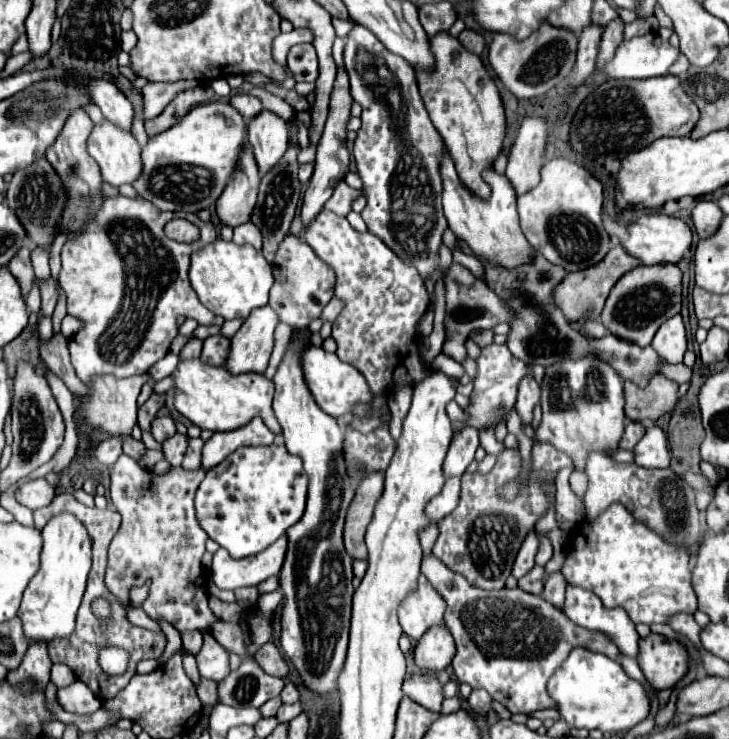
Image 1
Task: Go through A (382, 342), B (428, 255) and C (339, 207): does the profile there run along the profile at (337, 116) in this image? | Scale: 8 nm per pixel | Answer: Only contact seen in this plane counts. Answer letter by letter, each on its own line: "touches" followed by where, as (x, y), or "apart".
A: touches (314, 217)
B: touches (349, 84)
C: touches (332, 193)

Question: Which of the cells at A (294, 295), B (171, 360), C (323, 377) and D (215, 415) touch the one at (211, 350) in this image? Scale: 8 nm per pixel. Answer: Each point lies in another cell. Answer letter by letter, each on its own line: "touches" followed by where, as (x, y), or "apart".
A: apart
B: apart
C: apart
D: touches (209, 364)

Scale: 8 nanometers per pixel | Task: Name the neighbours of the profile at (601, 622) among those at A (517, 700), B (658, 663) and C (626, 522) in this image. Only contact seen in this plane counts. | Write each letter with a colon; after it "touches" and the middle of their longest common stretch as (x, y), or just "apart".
A: touches (593, 630)
B: touches (637, 647)
C: touches (603, 602)

